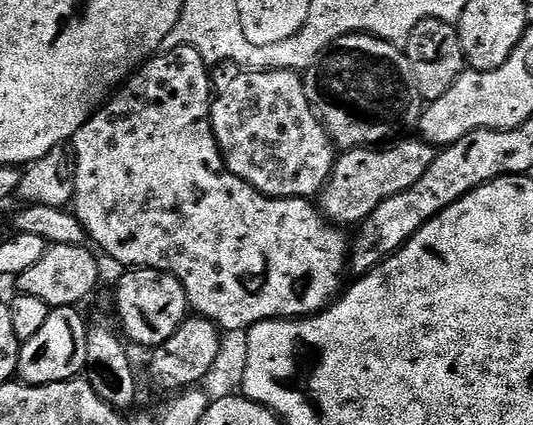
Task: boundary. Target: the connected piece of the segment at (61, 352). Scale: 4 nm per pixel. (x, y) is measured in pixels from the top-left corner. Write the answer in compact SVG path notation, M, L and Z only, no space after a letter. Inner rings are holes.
M75 307L52 309L49 319L33 339L19 346L18 380L24 385L48 385L62 381L74 381L87 367L88 322L83 322L80 310Z

